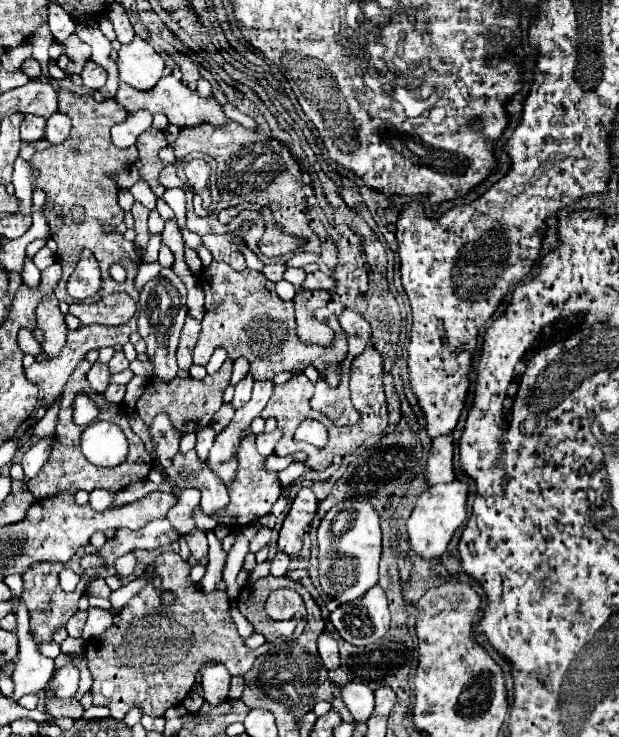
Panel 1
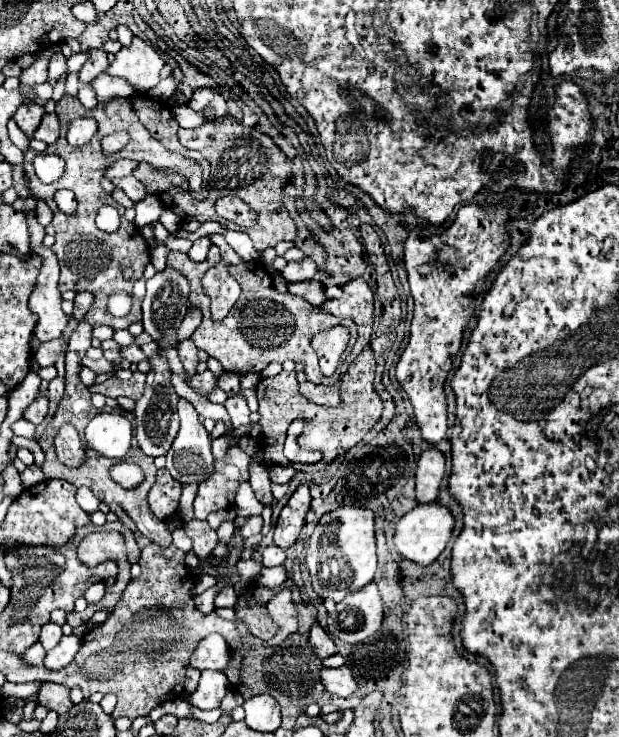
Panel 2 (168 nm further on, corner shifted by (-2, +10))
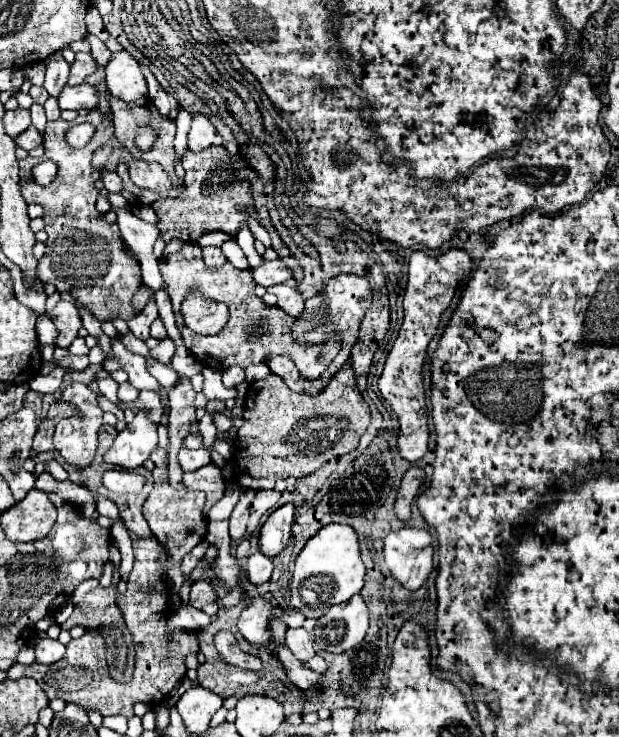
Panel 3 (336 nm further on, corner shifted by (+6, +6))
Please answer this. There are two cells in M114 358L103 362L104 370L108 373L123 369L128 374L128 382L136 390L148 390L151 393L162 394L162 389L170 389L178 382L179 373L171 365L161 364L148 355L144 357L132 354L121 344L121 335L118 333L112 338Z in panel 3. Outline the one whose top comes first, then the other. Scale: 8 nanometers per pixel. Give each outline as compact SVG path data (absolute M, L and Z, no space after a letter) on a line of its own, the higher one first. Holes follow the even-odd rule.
M118 333L112 338L114 358L103 362L104 370L108 373L123 369L128 374L128 382L136 390L148 390L151 393L162 394L163 386L154 378L147 369L147 357L138 354L132 354L121 344L121 335Z
M149 355L147 357L147 369L163 388L170 389L178 382L179 373L173 370L171 365L161 364L161 362L155 361Z

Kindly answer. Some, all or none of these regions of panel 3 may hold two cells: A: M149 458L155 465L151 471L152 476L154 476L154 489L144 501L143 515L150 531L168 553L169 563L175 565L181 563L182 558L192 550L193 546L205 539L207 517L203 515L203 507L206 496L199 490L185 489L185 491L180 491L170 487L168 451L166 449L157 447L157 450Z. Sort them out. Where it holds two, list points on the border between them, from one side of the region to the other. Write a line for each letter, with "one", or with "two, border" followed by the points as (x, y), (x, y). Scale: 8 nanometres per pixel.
A: one

